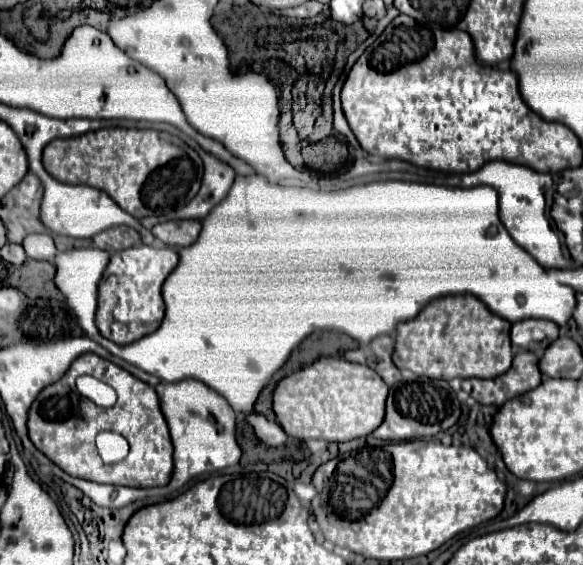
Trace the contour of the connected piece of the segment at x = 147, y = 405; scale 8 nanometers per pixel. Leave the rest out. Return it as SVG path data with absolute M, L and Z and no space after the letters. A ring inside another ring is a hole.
M94 353L78 357L58 383L46 387L38 395L28 415L28 431L32 443L52 463L56 463L62 471L66 471L72 477L126 487L160 487L168 485L172 479L172 441L168 435L168 425L162 415L156 389L132 377L126 369ZM80 375L92 375L108 383L118 393L116 405L110 409L102 409L90 403L88 399L80 397L74 385L76 377ZM100 431L120 433L130 443L130 453L124 461L116 465L106 465L100 459L94 443Z

